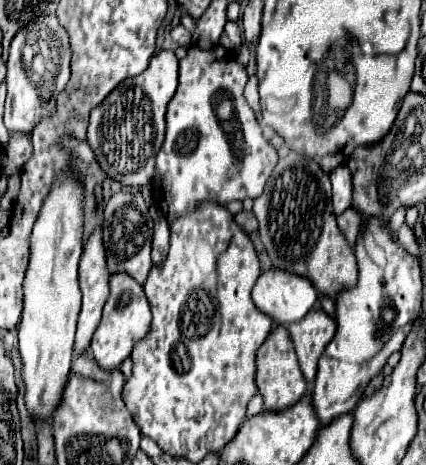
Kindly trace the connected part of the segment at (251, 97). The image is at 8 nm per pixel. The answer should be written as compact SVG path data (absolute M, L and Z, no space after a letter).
M256 75L248 77L248 83L246 83L246 101L252 105L254 113L260 115L260 95L258 95L258 79L256 79Z

